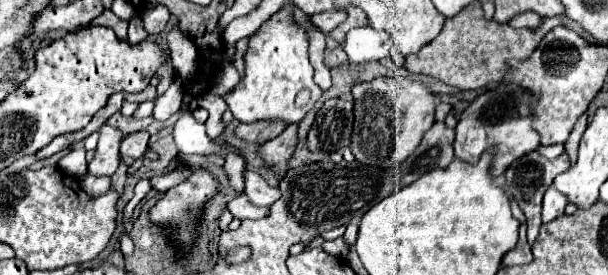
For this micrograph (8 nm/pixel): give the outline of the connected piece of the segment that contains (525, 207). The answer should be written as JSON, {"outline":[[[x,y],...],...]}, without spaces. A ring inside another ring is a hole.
{"outline":[[[534,150],[534,152],[522,156],[520,160],[512,162],[510,168],[506,170],[506,186],[508,186],[508,192],[512,192],[514,200],[518,202],[518,206],[522,208],[522,212],[526,214],[526,220],[528,220],[528,242],[530,242],[530,246],[536,242],[536,238],[538,238],[538,234],[540,234],[540,226],[542,226],[542,222],[540,222],[542,196],[544,196],[544,192],[548,190],[548,186],[552,184],[552,180],[554,180],[560,172],[568,170],[568,168],[570,168],[570,160],[568,160],[566,154],[562,154],[562,156],[554,158],[554,160],[548,160],[548,158],[544,158],[540,152]]]}

